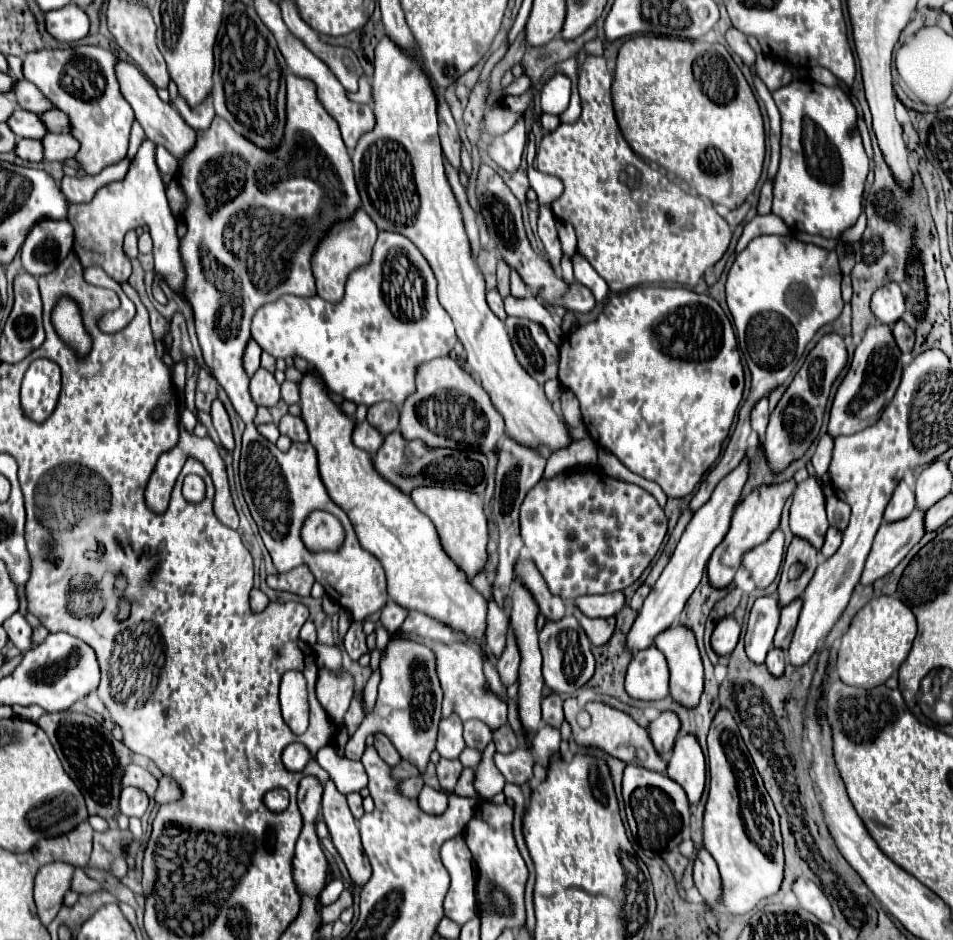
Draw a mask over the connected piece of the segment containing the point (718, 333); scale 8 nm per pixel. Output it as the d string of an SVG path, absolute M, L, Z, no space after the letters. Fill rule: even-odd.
M637 287L623 295L613 295L609 299L607 307L603 309L603 313L599 315L599 319L595 319L591 323L583 323L573 333L563 337L563 343L559 345L559 353L561 353L559 381L567 391L575 393L575 397L579 399L585 427L593 425L593 441L599 447L605 447L607 451L615 453L615 457L619 457L619 461L623 461L623 465L629 467L631 471L635 471L637 475L655 481L669 497L689 495L697 487L701 477L709 471L709 467L717 461L717 457L721 453L721 445L729 435L735 411L741 403L743 385L745 385L735 331L733 331L731 321L725 315L725 311L719 307L719 303L709 295L699 295L685 287L673 287L673 289L671 287ZM621 351L625 351L625 357L619 355Z

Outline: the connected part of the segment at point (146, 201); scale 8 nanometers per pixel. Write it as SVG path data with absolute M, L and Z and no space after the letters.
M145 141L139 147L137 155L131 159L129 173L121 183L113 181L101 187L89 203L69 203L67 221L71 221L75 229L73 251L77 253L77 257L81 257L81 265L101 265L119 283L125 283L131 275L129 257L123 251L123 237L127 231L147 225L153 240L154 270L163 275L165 283L173 289L173 293L177 293L181 299L187 299L181 291L185 273L179 253L177 221L167 205L165 185L155 165L155 145L151 141Z

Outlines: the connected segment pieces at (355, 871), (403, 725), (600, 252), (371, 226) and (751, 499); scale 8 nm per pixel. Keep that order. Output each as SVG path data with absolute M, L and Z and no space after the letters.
M333 781L325 783L323 817L329 827L331 839L347 865L353 887L363 887L371 877L371 869L367 867L367 859L365 859L365 853L361 847L359 827L357 827L351 811L347 809L345 795L339 793L339 789L335 789Z
M391 637L387 649L381 653L381 683L377 705L373 713L363 719L357 733L348 740L345 755L351 759L361 759L367 735L385 733L397 747L401 759L413 763L423 773L425 765L429 763L429 755L435 749L441 701L443 689L435 669L435 655L431 653L429 645L403 637Z
M589 55L589 57L585 59L585 63L581 65L581 71L579 71L579 85L577 85L577 89L579 89L581 107L583 107L579 121L573 123L573 125L561 123L561 125L557 127L557 131L547 133L547 135L541 139L541 145L539 145L537 151L537 169L539 169L541 173L559 177L559 179L563 181L563 185L565 185L563 195L553 203L553 213L555 213L557 219L567 221L567 223L571 223L571 225L575 227L575 231L577 231L577 251L587 257L587 261L589 261L589 263L593 265L593 269L607 281L607 285L609 285L609 289L611 289L613 293L621 293L621 291L627 291L627 289L631 289L631 287L645 285L645 283L681 283L681 285L687 285L687 287L695 287L695 285L701 281L703 273L705 273L709 267L713 267L713 265L725 255L725 251L727 251L727 247L729 247L729 243L731 243L731 229L729 229L727 221L725 221L721 215L717 215L717 211L715 211L711 205L707 205L701 197L689 195L689 193L683 191L679 185L675 185L680 183L680 181L677 182L677 179L679 179L677 175L672 176L672 179L667 178L667 175L661 175L659 171L651 169L639 155L635 155L635 153L629 149L627 141L623 139L623 135L621 135L621 131L619 131L615 113L613 113L611 85L613 85L613 75L611 75L611 71L607 69L605 59L603 59L603 57Z
M359 209L359 213L355 213L355 217L351 221L347 221L343 225L335 225L331 229L331 233L321 241L321 245L313 257L313 273L317 279L319 297L323 297L325 301L331 301L331 303L339 303L343 299L349 273L367 265L367 261L371 261L377 233L379 231L377 231L375 223L371 221L371 217L367 217L367 213L363 209Z
M789 479L789 481L783 481L783 483L777 483L777 485L761 485L761 487L755 487L735 509L733 513L733 519L731 519L731 527L729 527L729 533L727 537L721 541L721 545L713 551L711 559L709 559L709 565L707 565L707 575L709 575L709 581L713 587L727 587L737 569L741 567L741 555L757 545L761 545L763 541L769 539L769 535L779 527L779 517L781 517L781 511L783 511L783 505L785 501L791 497L793 489L795 489L795 481Z

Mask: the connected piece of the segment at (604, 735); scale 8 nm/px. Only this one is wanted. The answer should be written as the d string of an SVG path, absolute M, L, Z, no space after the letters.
M567 697L565 703L563 703L563 709L565 709L565 719L571 723L573 727L573 739L579 743L579 745L587 745L587 747L599 747L603 751L607 751L609 755L625 761L625 763L637 763L645 769L651 769L651 771L659 771L659 773L665 773L667 769L667 761L663 761L663 757L659 757L659 751L655 747L651 747L651 737L647 733L647 729L639 727L627 713L619 711L619 709L613 709L605 703L597 703L597 701L591 701L587 703L583 709L591 715L591 725L587 729L583 729L579 723L577 723L577 715L581 711L579 703L575 697Z

